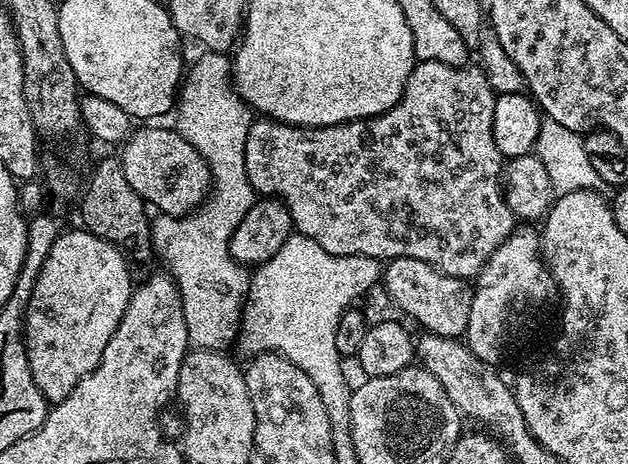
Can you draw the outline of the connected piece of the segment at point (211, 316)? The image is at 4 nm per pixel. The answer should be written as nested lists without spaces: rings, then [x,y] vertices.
[[[210,50],[202,53],[195,60],[195,65],[186,69],[177,93],[177,111],[174,113],[174,127],[205,158],[211,171],[213,191],[194,212],[187,213],[182,218],[156,215],[151,220],[151,242],[157,256],[163,259],[162,266],[179,288],[187,343],[195,350],[227,350],[227,347],[236,343],[239,335],[239,326],[243,318],[243,301],[247,298],[249,272],[246,267],[240,266],[231,256],[229,244],[233,230],[249,214],[255,205],[257,193],[249,182],[245,170],[245,138],[249,134],[249,126],[253,119],[252,109],[240,98],[233,83],[233,64],[222,52]]]

